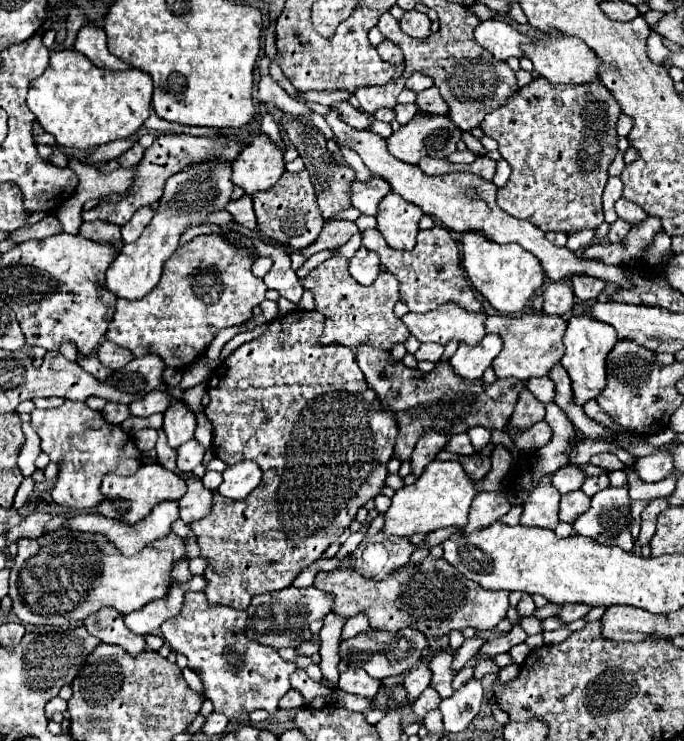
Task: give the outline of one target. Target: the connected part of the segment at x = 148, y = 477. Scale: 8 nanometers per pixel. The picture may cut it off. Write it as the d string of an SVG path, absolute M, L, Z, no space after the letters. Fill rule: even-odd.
M143 464L135 474L131 476L117 476L117 474L107 474L103 478L103 496L109 502L103 502L103 506L97 508L99 514L125 522L129 526L135 526L137 522L141 522L143 518L147 518L151 514L151 510L165 500L177 500L185 494L187 484L181 476L177 476L171 470L161 468L161 464Z

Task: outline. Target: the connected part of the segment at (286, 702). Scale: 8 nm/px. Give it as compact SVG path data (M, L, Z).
M289 690L283 698L281 698L281 708L301 708L303 706L303 696L297 690Z

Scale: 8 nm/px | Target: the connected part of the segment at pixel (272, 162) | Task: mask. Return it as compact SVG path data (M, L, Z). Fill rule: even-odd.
M261 134L243 148L231 168L231 182L251 196L259 190L269 190L281 178L285 172L285 160L283 152L269 140L269 136Z

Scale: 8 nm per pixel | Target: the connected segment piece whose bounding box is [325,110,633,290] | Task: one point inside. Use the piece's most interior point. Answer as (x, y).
(445, 197)

